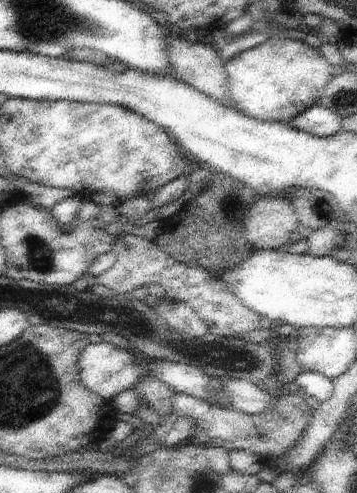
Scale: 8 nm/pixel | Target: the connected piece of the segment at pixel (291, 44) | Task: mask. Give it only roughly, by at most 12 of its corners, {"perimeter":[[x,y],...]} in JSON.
{"perimeter":[[276,35],[224,65],[231,107],[285,124],[335,77]]}

